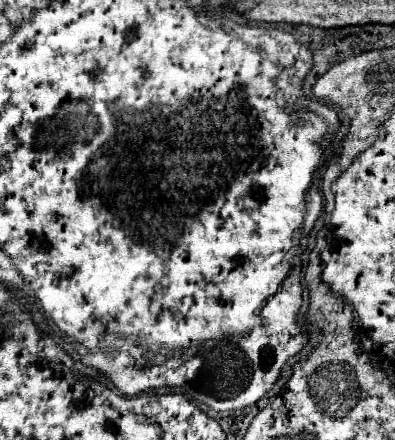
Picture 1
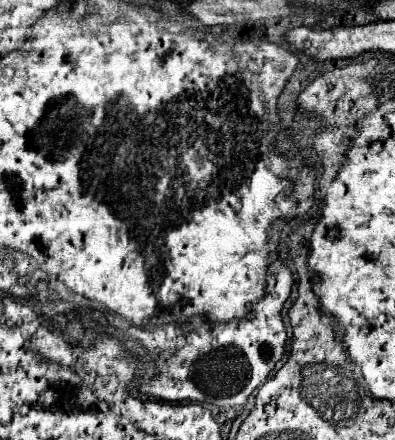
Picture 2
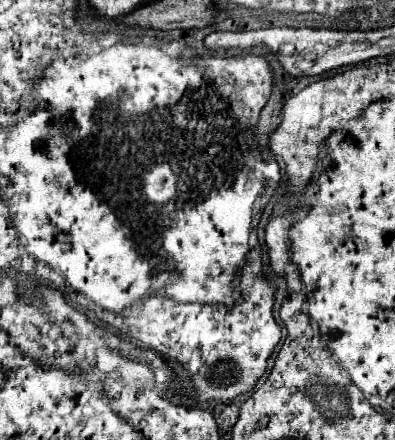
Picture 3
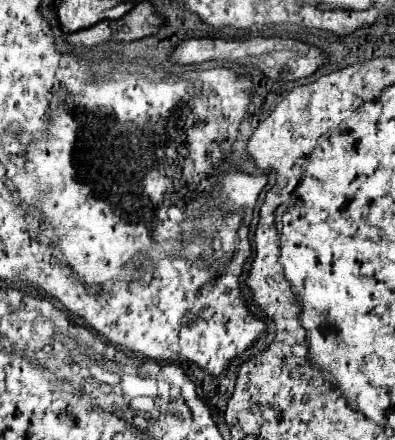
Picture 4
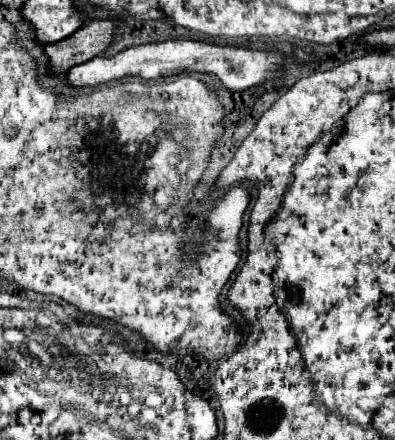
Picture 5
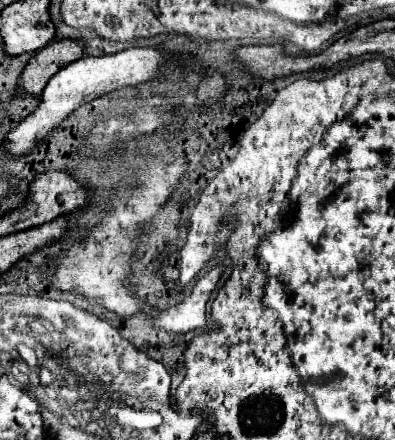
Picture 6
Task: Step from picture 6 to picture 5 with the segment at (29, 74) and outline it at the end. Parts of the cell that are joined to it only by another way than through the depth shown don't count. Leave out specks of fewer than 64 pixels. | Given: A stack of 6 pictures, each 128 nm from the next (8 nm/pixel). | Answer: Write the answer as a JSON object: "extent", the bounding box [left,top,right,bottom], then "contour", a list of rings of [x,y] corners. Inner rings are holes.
{"extent":[46,20,116,74],"contour":[[[92,20],[72,36],[48,44],[46,54],[50,58],[50,68],[56,74],[68,72],[72,66],[88,62],[90,58],[108,50],[116,36],[114,20]]]}

